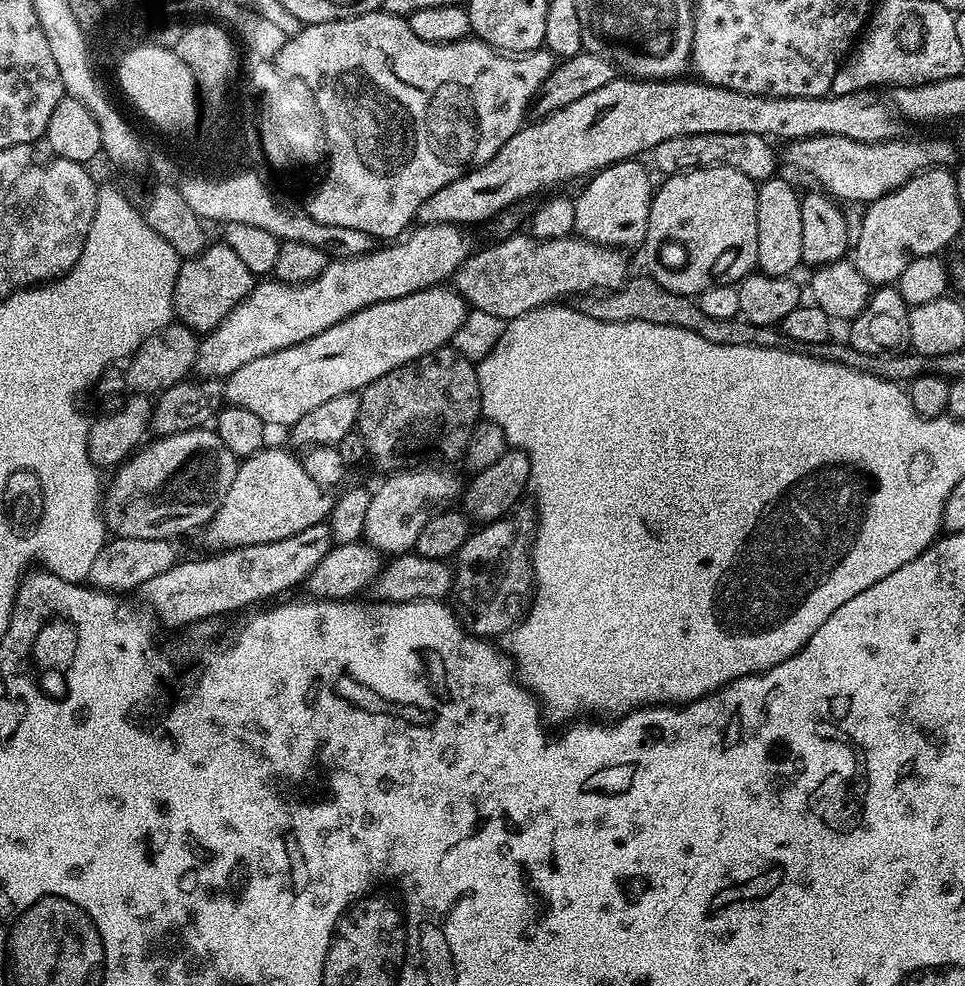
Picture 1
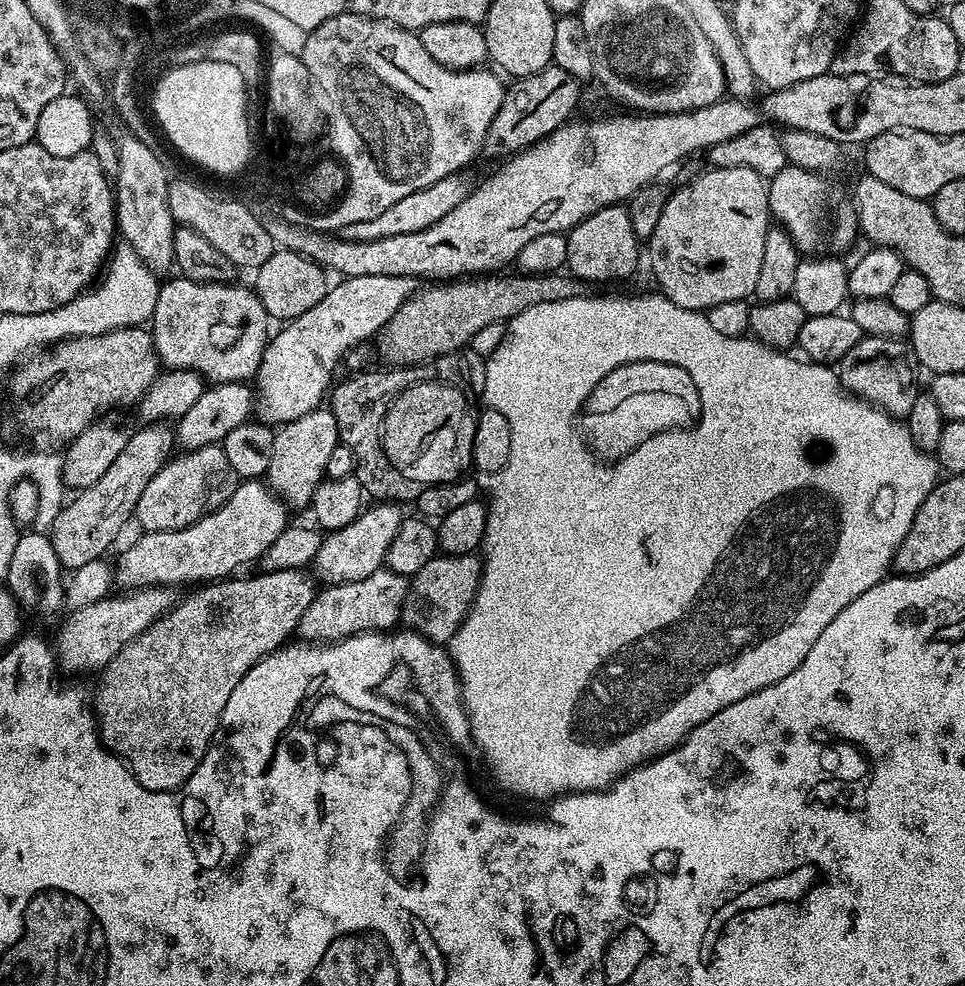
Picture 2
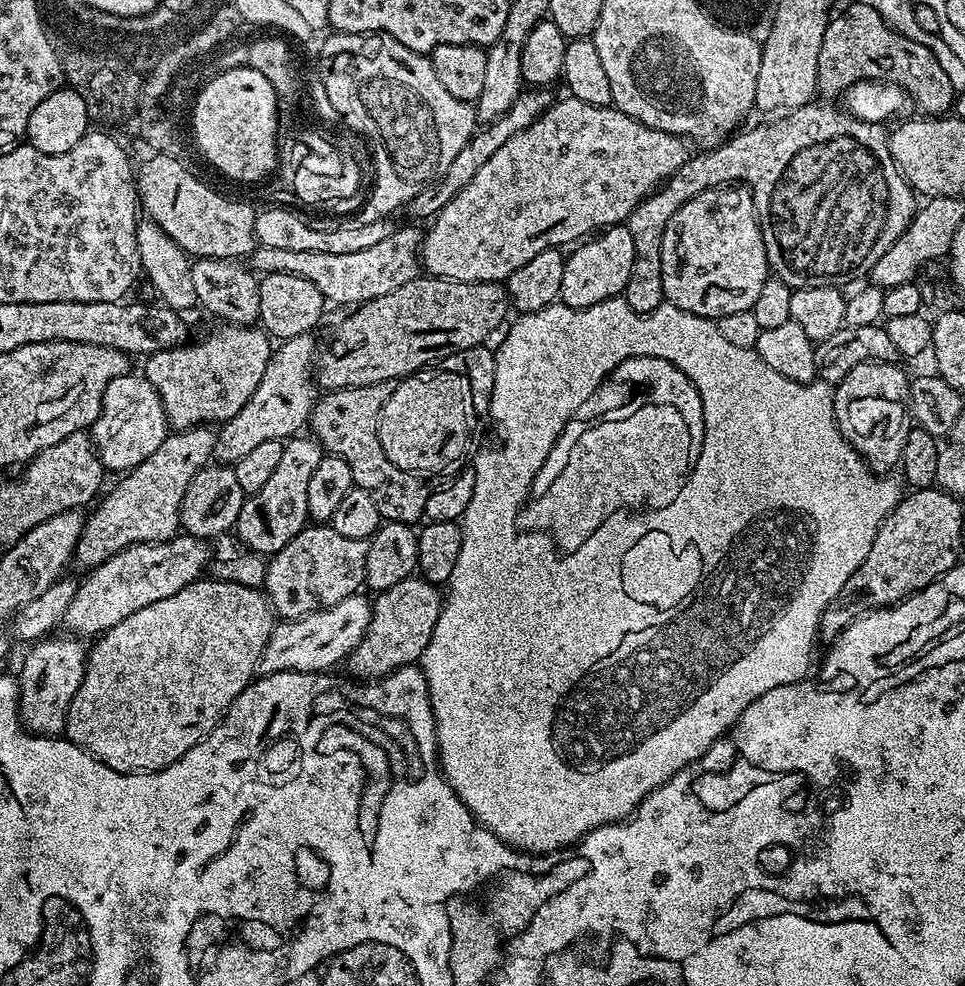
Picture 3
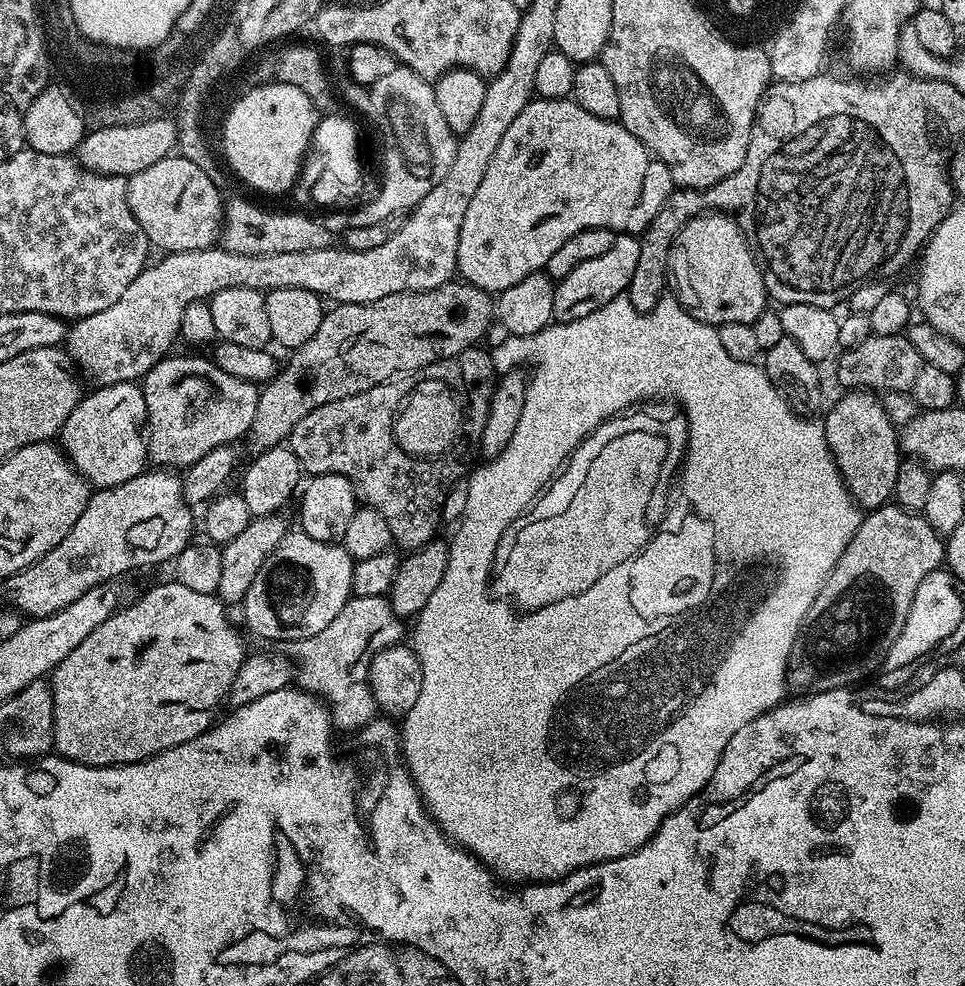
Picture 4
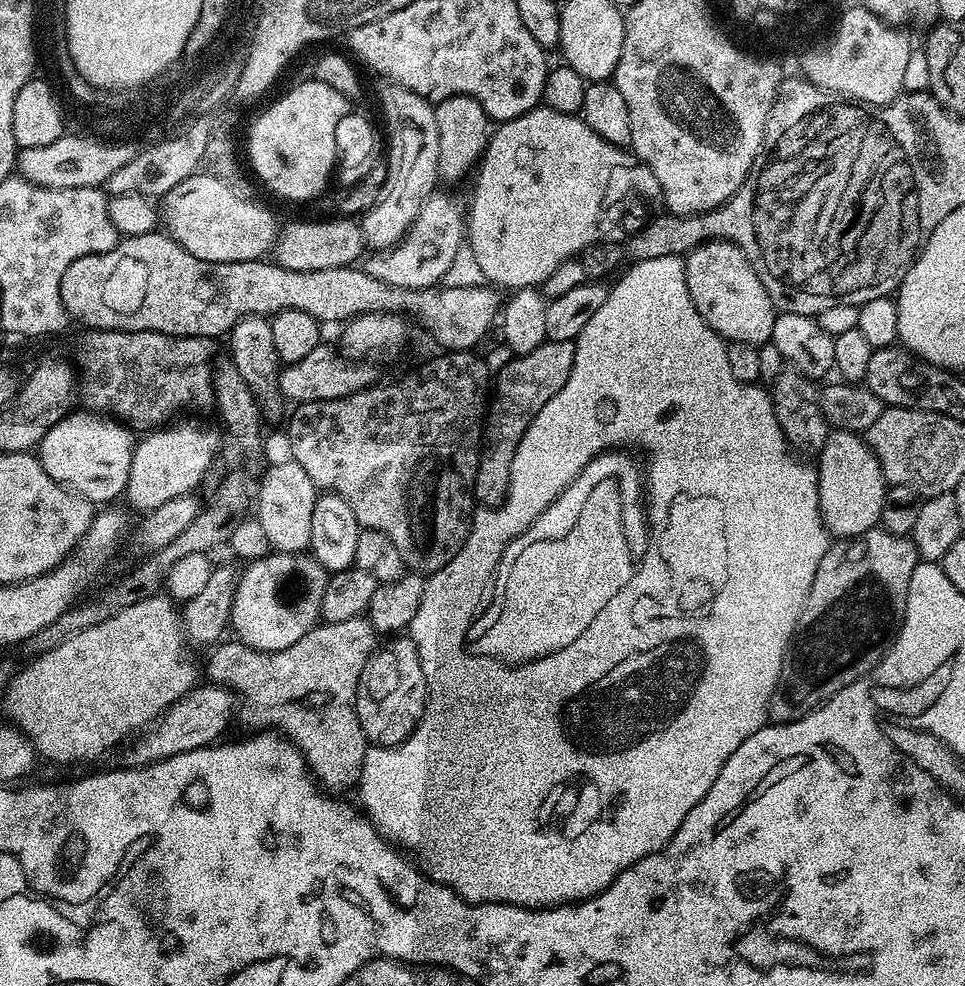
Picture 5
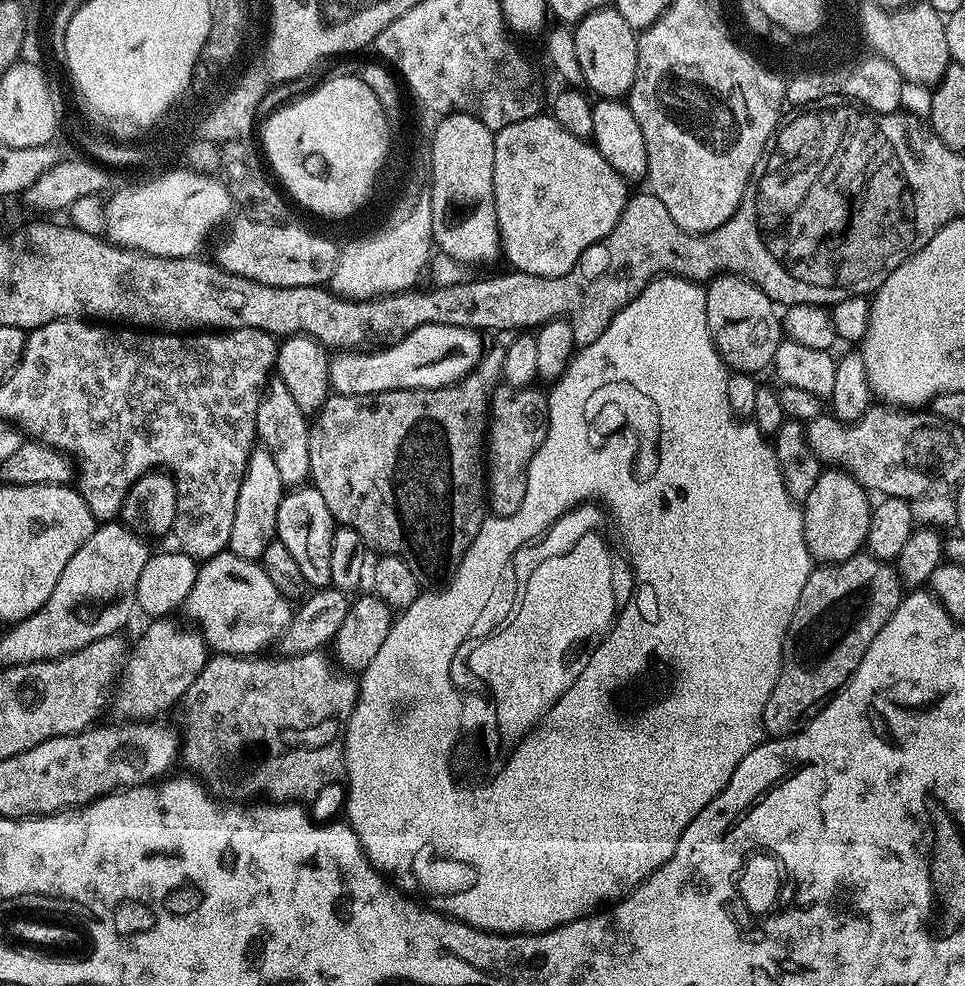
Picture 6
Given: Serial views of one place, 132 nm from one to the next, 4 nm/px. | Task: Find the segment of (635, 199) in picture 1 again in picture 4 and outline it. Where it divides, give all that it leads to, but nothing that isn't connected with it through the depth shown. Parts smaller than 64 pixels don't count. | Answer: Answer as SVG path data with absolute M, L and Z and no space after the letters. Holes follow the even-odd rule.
M620 234L609 243L608 249L586 262L578 262L566 278L555 281L554 310L552 319L557 324L574 322L578 318L586 318L586 314L594 314L606 302L615 296L623 296L632 285L635 267L638 266L640 242L635 235Z

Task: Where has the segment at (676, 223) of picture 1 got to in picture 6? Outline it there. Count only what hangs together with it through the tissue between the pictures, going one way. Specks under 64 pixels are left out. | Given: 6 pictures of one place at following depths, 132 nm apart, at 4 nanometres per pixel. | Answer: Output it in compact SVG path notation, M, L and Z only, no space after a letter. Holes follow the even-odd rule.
M725 274L707 281L706 322L718 354L732 372L760 374L776 359L782 339L782 316L777 305L764 291L742 276Z

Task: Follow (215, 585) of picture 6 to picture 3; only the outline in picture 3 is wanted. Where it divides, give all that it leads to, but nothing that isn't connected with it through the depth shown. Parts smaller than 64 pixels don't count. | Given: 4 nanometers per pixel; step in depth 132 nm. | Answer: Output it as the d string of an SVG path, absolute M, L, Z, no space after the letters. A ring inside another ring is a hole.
M306 526L280 552L267 561L268 569L264 572L263 591L268 597L272 611L280 620L297 620L320 608L329 608L342 602L347 596L357 595L364 584L368 541L342 538L331 526Z

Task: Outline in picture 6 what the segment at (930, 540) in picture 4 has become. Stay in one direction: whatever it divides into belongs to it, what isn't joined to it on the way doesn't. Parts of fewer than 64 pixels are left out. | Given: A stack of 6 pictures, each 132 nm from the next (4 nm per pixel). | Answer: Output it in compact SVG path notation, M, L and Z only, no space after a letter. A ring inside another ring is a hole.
M861 550L837 564L813 567L802 598L784 635L784 659L780 676L766 702L764 730L769 737L799 732L829 698L836 695L854 674L878 630L890 622L902 599L899 572L887 560Z

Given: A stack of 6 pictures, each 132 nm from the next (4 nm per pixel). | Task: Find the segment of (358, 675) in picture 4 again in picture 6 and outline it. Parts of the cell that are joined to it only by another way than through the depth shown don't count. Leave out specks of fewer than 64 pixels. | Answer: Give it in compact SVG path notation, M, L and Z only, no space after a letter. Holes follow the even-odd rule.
M323 651L299 652L296 656L287 654L275 654L276 656L264 656L268 654L253 654L251 656L225 656L213 655L206 662L206 666L194 682L190 682L190 690L186 690L182 701L184 708L184 732L182 728L182 760L190 767L196 768L195 775L213 793L224 798L235 797L237 801L248 802L253 798L267 798L272 802L305 802L320 796L324 791L341 791L346 780L344 770L344 732L348 729L348 720L352 711L356 709L356 693L358 684L351 675L338 670L337 665L331 659L324 657Z

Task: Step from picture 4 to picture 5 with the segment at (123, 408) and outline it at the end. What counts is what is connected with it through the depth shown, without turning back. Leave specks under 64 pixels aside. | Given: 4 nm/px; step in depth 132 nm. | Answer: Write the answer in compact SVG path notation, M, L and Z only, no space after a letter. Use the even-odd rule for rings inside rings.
M91 410L76 411L69 411L53 428L46 430L38 445L40 465L42 470L46 470L46 474L50 474L50 478L54 478L54 482L90 501L93 506L111 505L116 499L119 501L123 497L124 487L130 478L130 462L134 447L133 429L107 414Z

